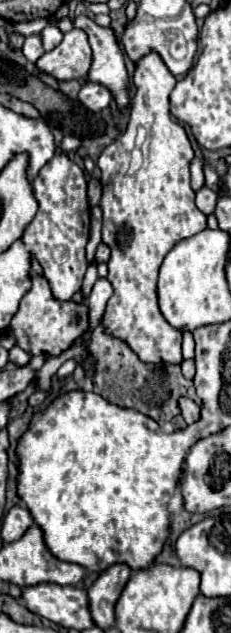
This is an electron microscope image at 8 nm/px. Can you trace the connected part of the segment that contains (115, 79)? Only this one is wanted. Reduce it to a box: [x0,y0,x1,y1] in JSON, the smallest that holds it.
[74,16,130,112]

